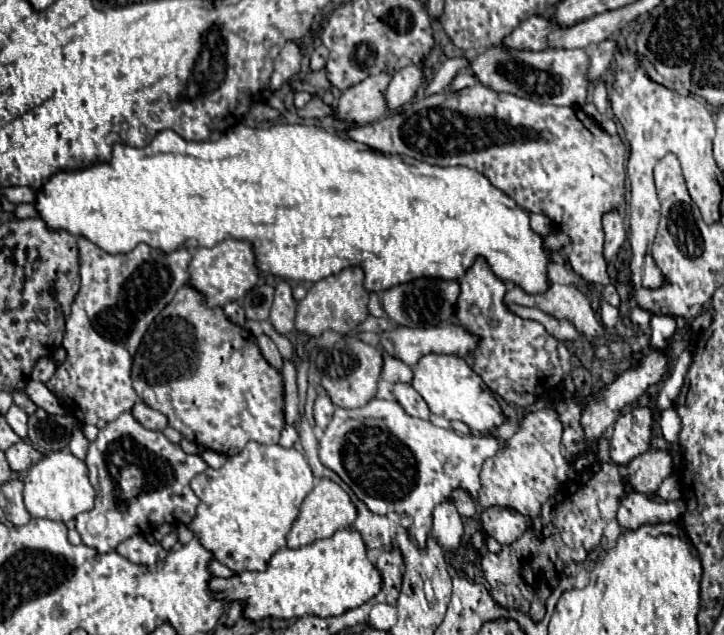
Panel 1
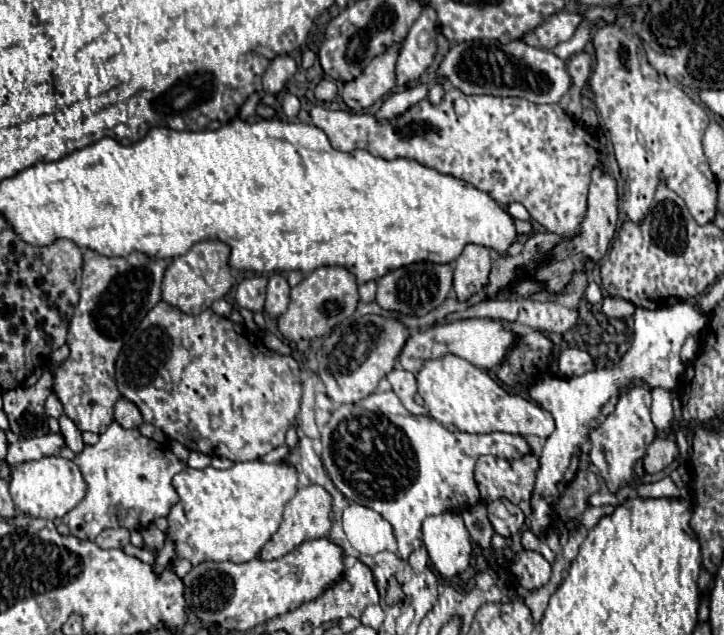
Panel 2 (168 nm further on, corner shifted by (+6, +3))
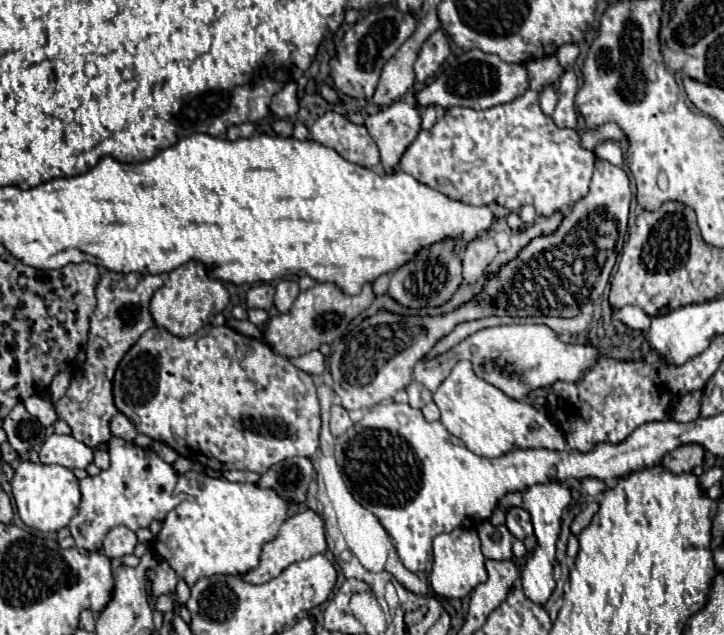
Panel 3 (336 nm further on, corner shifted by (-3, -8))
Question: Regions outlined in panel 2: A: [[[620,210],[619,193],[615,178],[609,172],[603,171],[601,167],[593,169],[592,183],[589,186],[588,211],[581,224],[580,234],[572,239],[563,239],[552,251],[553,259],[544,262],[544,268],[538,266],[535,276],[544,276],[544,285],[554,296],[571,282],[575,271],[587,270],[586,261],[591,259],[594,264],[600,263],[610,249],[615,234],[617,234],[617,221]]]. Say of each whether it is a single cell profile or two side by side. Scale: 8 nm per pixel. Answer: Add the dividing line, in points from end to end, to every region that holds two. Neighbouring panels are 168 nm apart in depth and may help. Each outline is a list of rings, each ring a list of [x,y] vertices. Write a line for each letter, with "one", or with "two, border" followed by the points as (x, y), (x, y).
A: one

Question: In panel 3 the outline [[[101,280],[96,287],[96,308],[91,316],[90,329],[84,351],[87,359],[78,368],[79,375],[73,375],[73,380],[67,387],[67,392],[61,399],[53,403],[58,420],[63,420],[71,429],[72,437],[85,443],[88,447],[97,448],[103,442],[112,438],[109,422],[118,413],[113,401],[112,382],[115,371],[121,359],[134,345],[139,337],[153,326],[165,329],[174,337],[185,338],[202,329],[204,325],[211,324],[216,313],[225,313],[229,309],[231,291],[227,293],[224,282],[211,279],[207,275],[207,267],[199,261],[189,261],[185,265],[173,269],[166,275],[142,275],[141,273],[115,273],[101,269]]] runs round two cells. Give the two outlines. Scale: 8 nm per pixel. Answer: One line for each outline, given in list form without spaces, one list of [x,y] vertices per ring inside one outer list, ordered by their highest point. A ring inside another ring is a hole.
[[[189,261],[185,265],[173,269],[165,275],[163,286],[155,293],[149,302],[149,313],[154,326],[165,329],[174,337],[185,338],[211,324],[216,313],[225,313],[229,309],[231,291],[227,293],[224,282],[211,279],[207,275],[207,267],[199,261]]]
[[[101,269],[101,280],[96,287],[96,308],[91,316],[90,329],[84,351],[87,359],[78,368],[81,368],[79,375],[73,375],[73,380],[67,387],[67,392],[61,399],[53,403],[58,420],[63,420],[71,429],[72,437],[85,443],[88,447],[97,448],[103,442],[109,442],[112,438],[109,430],[109,422],[118,413],[113,401],[112,382],[115,371],[121,359],[127,351],[134,345],[139,337],[148,329],[154,326],[152,315],[149,313],[149,302],[153,293],[163,286],[165,275],[142,275],[141,273],[115,273],[113,271]]]

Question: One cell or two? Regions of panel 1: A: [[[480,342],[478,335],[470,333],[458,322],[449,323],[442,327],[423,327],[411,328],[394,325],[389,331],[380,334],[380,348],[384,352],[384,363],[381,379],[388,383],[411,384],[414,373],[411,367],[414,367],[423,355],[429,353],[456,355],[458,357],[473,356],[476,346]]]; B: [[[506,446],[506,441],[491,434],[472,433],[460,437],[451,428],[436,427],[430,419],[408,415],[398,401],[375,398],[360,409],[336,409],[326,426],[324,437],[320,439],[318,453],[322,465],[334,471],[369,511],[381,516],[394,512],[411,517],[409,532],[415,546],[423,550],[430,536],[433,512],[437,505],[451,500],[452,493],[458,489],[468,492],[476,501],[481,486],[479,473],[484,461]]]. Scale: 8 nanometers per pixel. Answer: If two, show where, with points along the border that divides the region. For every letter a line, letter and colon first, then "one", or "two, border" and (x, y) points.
A: two, border (384, 354), (390, 354), (399, 358), (410, 368)
B: one

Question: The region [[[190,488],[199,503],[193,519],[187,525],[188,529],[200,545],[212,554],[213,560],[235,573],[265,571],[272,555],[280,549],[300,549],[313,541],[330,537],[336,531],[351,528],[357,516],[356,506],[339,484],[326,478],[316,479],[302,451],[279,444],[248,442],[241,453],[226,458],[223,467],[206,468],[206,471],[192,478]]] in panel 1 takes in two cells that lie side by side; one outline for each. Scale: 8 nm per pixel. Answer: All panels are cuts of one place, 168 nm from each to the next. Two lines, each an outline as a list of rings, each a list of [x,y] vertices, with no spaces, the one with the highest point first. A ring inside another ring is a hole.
[[[248,442],[241,453],[226,458],[223,467],[206,468],[206,471],[192,478],[190,488],[198,497],[199,503],[187,527],[200,545],[212,554],[213,560],[226,565],[235,573],[265,571],[272,555],[286,547],[286,536],[298,517],[300,504],[314,488],[315,480],[308,460],[296,447],[284,448],[279,444]]]
[[[317,478],[314,488],[300,504],[299,514],[286,536],[288,549],[300,549],[306,545],[334,535],[336,531],[351,528],[357,516],[356,506],[339,484],[326,478]]]

